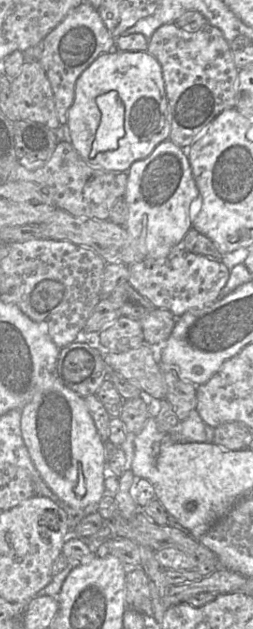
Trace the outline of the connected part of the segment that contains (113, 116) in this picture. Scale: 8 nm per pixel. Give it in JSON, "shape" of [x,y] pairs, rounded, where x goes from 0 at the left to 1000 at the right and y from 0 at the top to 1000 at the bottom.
{"shape":[[[443,143],[379,156],[383,169],[399,178],[399,192],[364,227],[356,251],[391,242],[455,238],[466,224],[494,213],[490,167],[470,149]]]}

